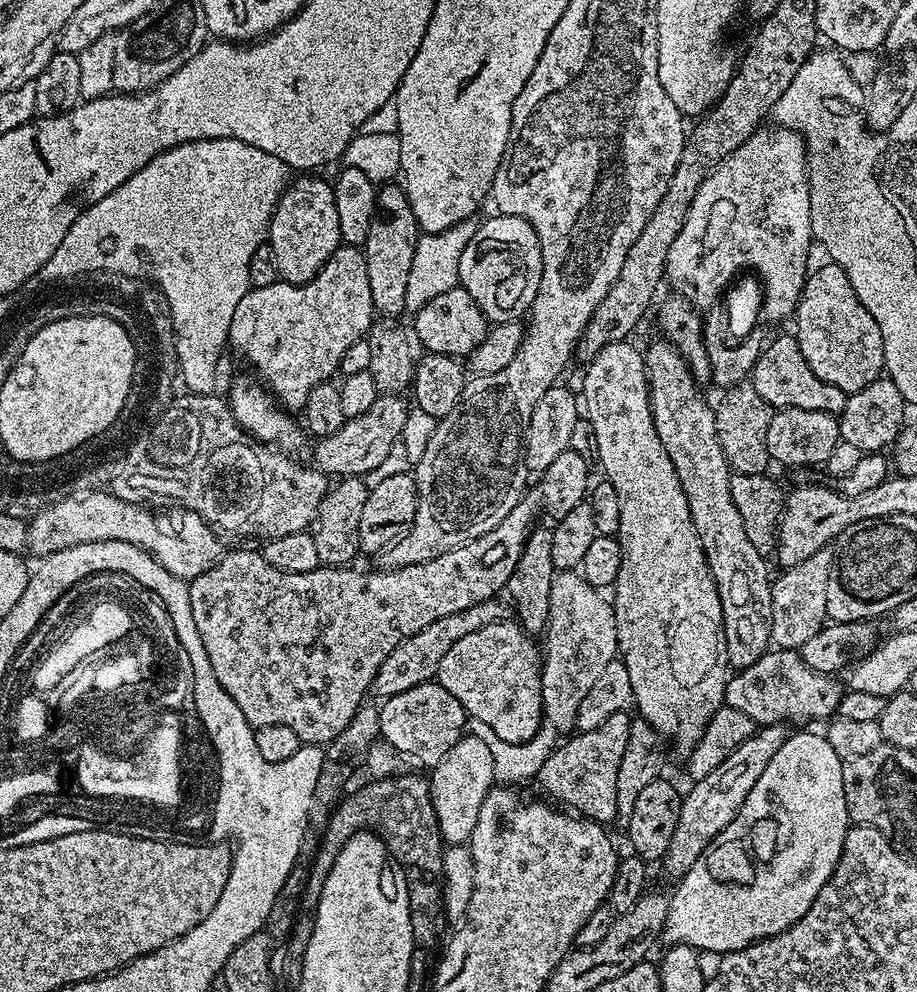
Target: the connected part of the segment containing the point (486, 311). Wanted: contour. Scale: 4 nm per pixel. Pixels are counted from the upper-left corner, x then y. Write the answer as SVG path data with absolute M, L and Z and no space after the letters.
M499 214L493 217L477 227L474 238L462 250L458 274L459 287L466 289L485 318L497 325L519 321L523 312L525 315L531 309L542 282L542 250L530 222Z

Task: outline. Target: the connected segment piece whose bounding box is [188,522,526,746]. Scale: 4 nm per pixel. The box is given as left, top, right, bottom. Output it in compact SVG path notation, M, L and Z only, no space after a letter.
M502 523L496 527L495 532L482 534L470 543L458 546L430 562L408 565L405 568L384 568L380 572L359 572L356 566L321 566L306 574L290 574L286 570L278 570L278 566L270 566L263 551L251 552L248 548L240 548L237 552L225 551L214 566L195 576L188 584L190 610L194 610L194 626L198 626L198 634L202 634L202 646L206 646L206 654L210 654L210 666L214 668L214 675L222 690L230 698L234 698L234 702L238 702L238 710L246 714L246 722L250 722L253 729L262 726L290 726L290 730L298 734L301 745L331 744L334 738L338 738L338 734L342 734L342 730L346 730L346 726L350 726L350 718L354 718L356 711L365 703L374 682L374 674L378 674L378 666L386 662L386 658L406 637L418 634L418 630L426 630L430 622L446 618L446 614L458 614L458 610L470 610L470 606L478 606L478 602L497 599L507 589L510 574L514 574L514 566L518 566L518 558L522 558L524 546L520 542L496 544L496 538L504 535L523 537L526 528L512 523Z

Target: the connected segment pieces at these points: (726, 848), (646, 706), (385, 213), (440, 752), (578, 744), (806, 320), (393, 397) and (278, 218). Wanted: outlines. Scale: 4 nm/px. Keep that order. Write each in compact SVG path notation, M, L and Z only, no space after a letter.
M793 731L782 746L782 750L778 750L778 754L774 754L774 758L770 760L770 766L766 766L766 770L762 770L762 778L758 778L758 782L754 782L754 790L750 790L750 794L746 794L746 802L742 802L742 810L738 810L734 822L730 822L730 826L726 826L726 830L722 830L722 834L718 834L718 838L714 838L714 842L710 842L710 846L700 855L698 862L694 862L694 866L690 866L688 873L680 877L675 885L676 893L671 893L666 914L666 926L662 933L663 943L666 942L665 945L668 946L689 944L691 948L702 952L723 954L742 950L747 944L752 944L756 940L765 940L767 936L785 932L790 925L798 922L810 910L810 906L814 906L822 886L828 884L828 879L834 874L844 849L850 827L846 790L844 789L844 765L845 761L836 753L834 746L830 746L827 735L820 733L819 736L816 732Z
M621 342L606 346L597 354L593 360L587 361L588 368L582 372L584 388L582 391L582 408L586 413L586 420L592 423L590 435L598 438L598 454L596 460L604 467L603 479L614 486L614 491L618 494L618 539L622 546L622 570L618 570L618 578L614 585L616 597L611 597L610 603L614 610L616 619L616 633L618 642L616 650L618 659L626 666L630 673L630 686L632 687L632 699L635 711L650 724L655 732L659 732L665 741L670 742L678 751L684 754L691 753L696 747L710 718L722 707L724 701L724 691L730 677L730 665L728 662L728 650L726 638L724 637L724 614L722 612L722 602L718 586L712 577L710 566L706 562L706 554L702 550L702 542L694 530L694 522L690 518L690 506L686 500L686 494L682 488L682 482L678 480L678 474L674 470L674 462L670 462L670 454L666 454L666 446L662 446L662 438L658 438L658 430L654 426L652 417L652 407L648 397L648 375L644 369L644 358L641 349L635 348L632 342Z
M384 182L379 185L376 194L376 209L370 222L370 234L362 251L366 258L366 271L370 277L370 298L372 307L381 317L396 318L399 312L405 311L404 295L406 285L410 282L410 262L414 262L414 250L422 233L410 210L408 196L403 187L396 182Z
M429 682L414 686L402 694L387 697L379 705L380 735L394 746L404 758L413 756L420 764L435 766L466 732L466 713L463 706L440 684Z
M628 712L610 714L602 726L589 732L575 733L568 742L564 741L552 752L550 758L543 763L542 770L536 777L543 790L556 801L574 808L576 813L585 819L594 820L596 823L608 824L610 820L617 819L617 778L621 768L622 757L626 754L626 741L630 738L632 720Z
M824 262L820 269L809 271L808 280L800 295L800 301L794 313L796 329L794 335L802 350L802 358L806 358L806 366L822 378L822 382L830 382L830 386L838 386L838 390L849 394L870 386L870 382L881 379L884 372L884 347L882 346L882 330L878 330L878 322L862 302L858 302L858 294L854 294L854 286L850 286L850 278L846 278L846 270L837 264Z
M400 394L377 395L374 406L370 406L366 414L345 419L342 430L334 430L334 434L321 436L315 441L311 463L329 478L364 477L368 471L381 465L394 442L400 440L409 413L404 399Z
M300 174L296 181L289 183L284 189L284 193L280 195L280 199L276 202L276 209L272 215L272 221L268 227L267 246L274 254L274 262L276 263L277 277L285 284L305 284L313 280L316 275L322 270L322 266L326 266L326 262L334 254L334 250L341 247L340 231L338 230L338 206L334 206L334 194L332 193L332 184L329 181L319 180L319 175L316 174Z

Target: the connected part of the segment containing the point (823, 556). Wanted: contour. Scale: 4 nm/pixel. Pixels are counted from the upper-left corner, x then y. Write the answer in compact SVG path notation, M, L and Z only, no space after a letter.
M826 547L818 550L818 554L810 554L806 562L783 569L779 574L780 580L772 580L772 644L777 649L799 650L806 642L810 642L810 638L814 638L814 634L818 634L818 630L822 630L829 623L826 594L830 578L834 575L833 549Z

